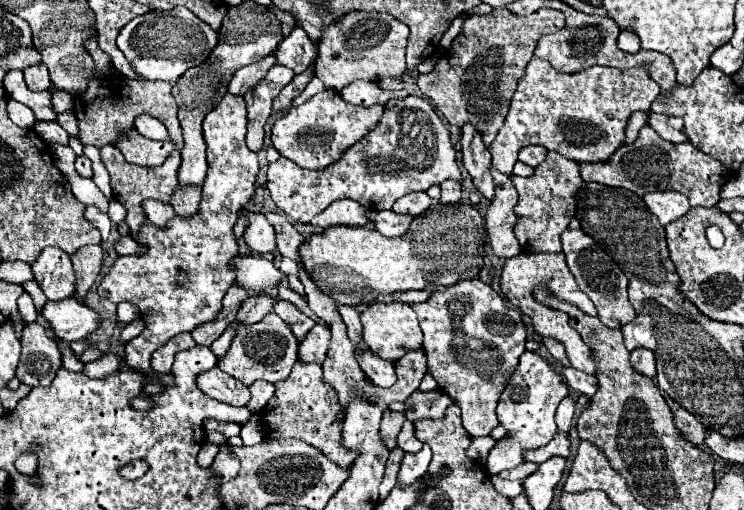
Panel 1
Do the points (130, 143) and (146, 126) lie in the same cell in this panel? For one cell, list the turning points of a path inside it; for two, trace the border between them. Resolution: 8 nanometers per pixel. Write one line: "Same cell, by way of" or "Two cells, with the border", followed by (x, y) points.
Two cells, with the border (134, 129), (137, 132), (139, 132), (141, 136), (145, 136), (145, 138), (148, 138), (149, 140), (161, 142), (171, 141)

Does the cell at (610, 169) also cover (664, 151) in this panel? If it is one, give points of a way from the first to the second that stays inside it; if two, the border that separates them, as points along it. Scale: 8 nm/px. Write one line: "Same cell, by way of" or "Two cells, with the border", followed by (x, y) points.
Same cell, by way of (637, 165)

